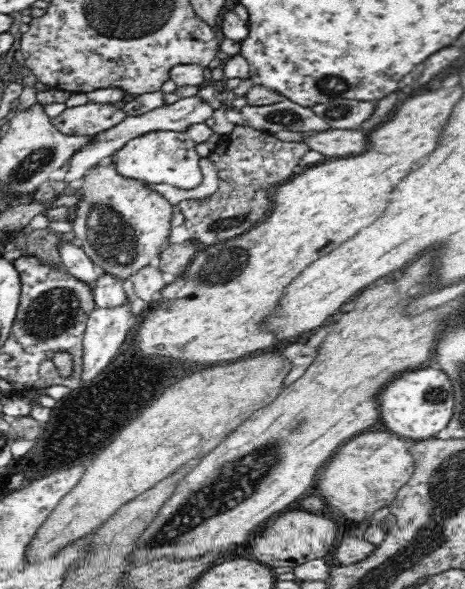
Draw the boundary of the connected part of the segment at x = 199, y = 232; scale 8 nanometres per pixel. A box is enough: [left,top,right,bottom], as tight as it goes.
[178,126,308,246]

